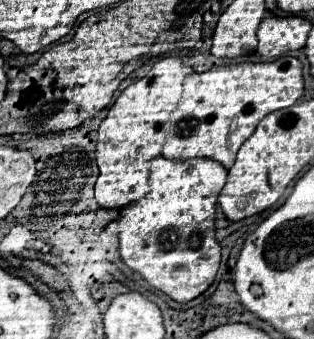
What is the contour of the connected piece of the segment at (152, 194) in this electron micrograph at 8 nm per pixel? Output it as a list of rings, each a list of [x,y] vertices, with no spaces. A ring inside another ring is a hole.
[[[155,157],[149,173],[149,193],[123,209],[119,253],[123,263],[151,287],[177,303],[189,303],[215,281],[221,247],[215,239],[215,203],[225,185],[227,169],[211,159],[171,161]]]

